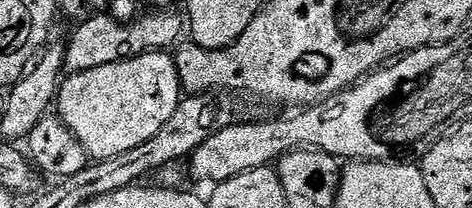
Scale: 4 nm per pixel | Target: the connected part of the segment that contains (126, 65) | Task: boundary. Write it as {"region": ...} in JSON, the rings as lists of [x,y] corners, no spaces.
{"region":[[[166,50],[146,51],[120,63],[67,75],[57,96],[57,114],[77,137],[87,156],[98,161],[145,145],[173,117],[180,98],[174,58]]]}

